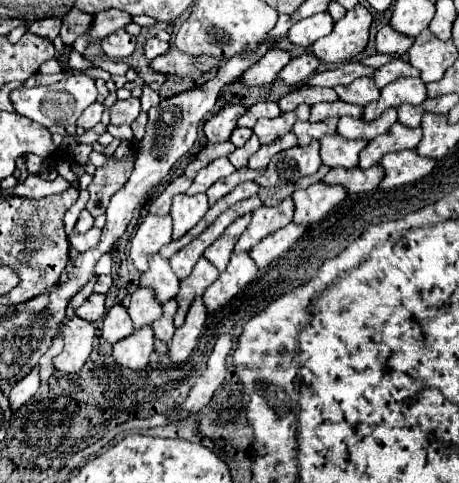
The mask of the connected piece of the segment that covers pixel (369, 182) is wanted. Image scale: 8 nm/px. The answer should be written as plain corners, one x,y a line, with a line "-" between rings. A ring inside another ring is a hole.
376,163
370,169
334,167
324,177
324,183
344,185
348,193
366,193
366,191
374,191
382,183
382,179
384,179
384,169
380,167
380,163

